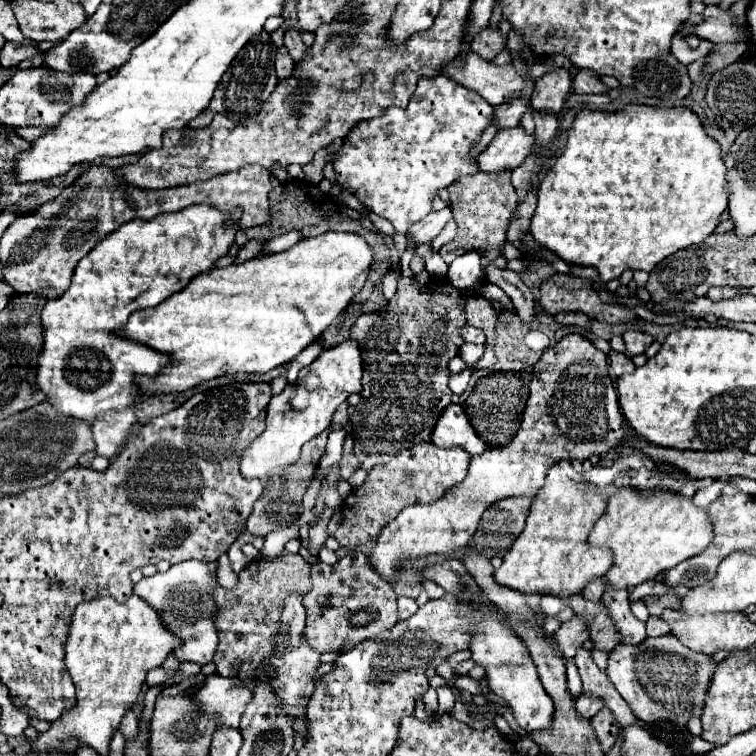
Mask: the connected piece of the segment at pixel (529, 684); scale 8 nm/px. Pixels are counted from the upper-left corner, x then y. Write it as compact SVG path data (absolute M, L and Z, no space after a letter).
M483 611L485 613L485 621L483 625L473 629L473 637L471 637L471 653L473 653L473 661L483 665L487 671L487 683L489 689L493 693L497 693L501 699L505 699L505 703L511 707L515 721L519 723L521 729L525 729L527 733L531 731L541 731L541 729L549 729L549 723L553 721L553 701L549 699L547 691L541 687L537 669L529 657L529 651L525 647L525 643L521 643L521 639L505 625L501 625L499 617L493 611Z

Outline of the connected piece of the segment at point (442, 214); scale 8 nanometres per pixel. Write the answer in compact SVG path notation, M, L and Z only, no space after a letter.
M445 207L441 211L431 211L425 219L421 219L421 223L415 223L409 229L409 233L415 237L417 243L431 241L441 233L441 229L445 227L445 223L449 219L453 219L453 209L449 209L449 207Z

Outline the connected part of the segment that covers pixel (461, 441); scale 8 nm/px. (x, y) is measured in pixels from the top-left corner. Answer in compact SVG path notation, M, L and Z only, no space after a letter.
M451 403L449 407L445 407L441 419L437 419L437 427L433 427L431 441L437 447L461 445L469 455L477 455L487 447L487 443L481 441L469 425L465 409L459 403Z

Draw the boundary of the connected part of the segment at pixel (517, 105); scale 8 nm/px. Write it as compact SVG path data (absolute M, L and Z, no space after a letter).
M513 99L509 103L495 107L495 113L493 113L495 119L493 121L499 123L499 129L517 127L521 123L523 113L527 113L527 111L531 111L531 105L527 99Z

